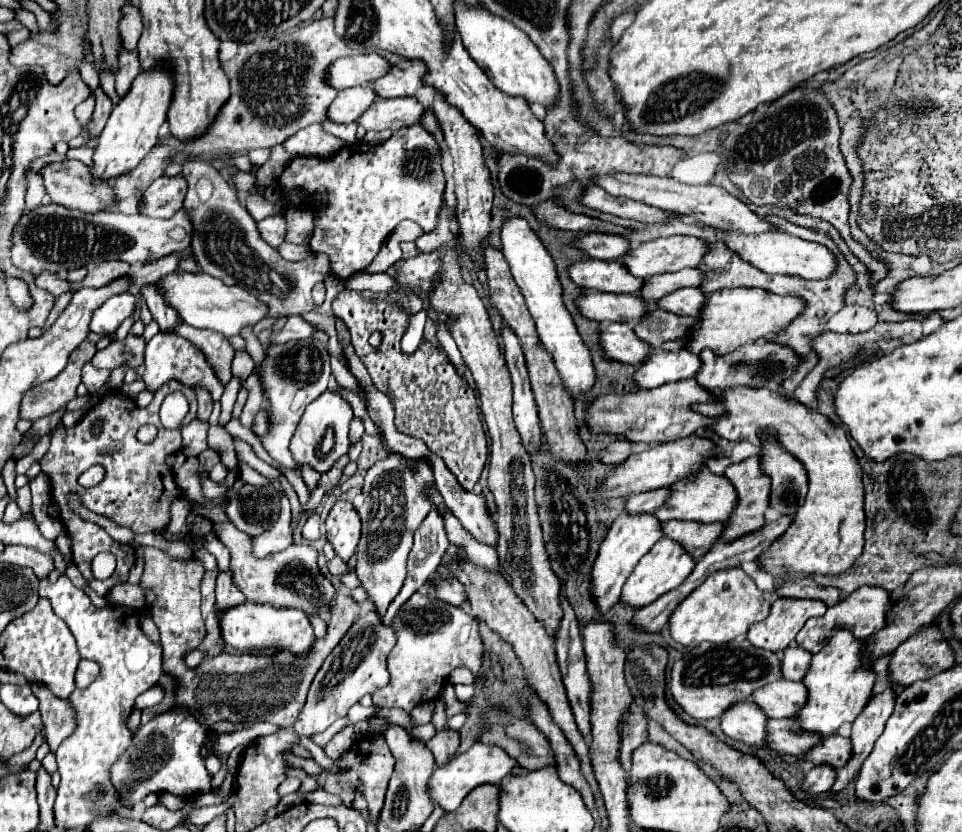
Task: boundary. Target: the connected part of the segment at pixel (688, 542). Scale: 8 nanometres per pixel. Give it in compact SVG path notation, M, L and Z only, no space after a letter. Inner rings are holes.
M668 521L664 523L664 535L670 539L676 539L678 543L684 543L686 551L694 555L696 561L700 561L712 545L722 537L724 523L698 523L698 521Z

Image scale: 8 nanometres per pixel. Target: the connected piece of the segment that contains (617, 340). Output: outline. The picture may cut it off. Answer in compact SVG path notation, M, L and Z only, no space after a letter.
M604 323L600 343L608 359L640 367L650 355L650 345L644 343L628 323Z

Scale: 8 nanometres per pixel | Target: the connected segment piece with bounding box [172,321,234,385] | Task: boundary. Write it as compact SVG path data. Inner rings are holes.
M184 321L178 323L172 331L178 333L180 337L192 341L198 349L202 349L202 353L206 355L208 363L212 363L212 367L216 367L216 373L220 375L220 381L224 385L228 383L228 379L232 377L230 365L232 365L234 349L228 343L228 339L224 339L224 335L220 335L216 331L208 331L208 329L188 327Z

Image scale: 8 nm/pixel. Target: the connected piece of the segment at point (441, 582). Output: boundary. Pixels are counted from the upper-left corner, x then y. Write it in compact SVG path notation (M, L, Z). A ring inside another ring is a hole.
M432 575L430 583L436 583L438 593L436 597L440 601L446 601L450 605L456 607L468 607L468 595L466 595L466 587L458 581L458 579L440 579L440 575Z

